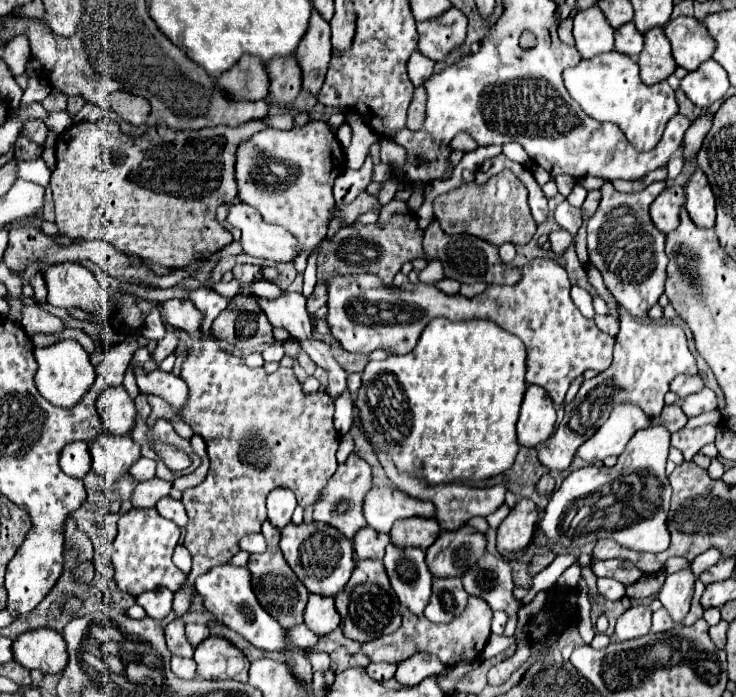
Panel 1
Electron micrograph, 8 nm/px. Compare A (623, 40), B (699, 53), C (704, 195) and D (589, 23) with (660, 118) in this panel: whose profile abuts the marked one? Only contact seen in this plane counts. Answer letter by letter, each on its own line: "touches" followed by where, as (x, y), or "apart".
A: touches (624, 53)
B: apart
C: apart
D: touches (597, 54)

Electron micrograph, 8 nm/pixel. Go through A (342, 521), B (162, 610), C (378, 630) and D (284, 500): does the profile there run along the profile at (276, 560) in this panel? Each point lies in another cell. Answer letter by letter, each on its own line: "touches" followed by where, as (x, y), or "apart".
A: apart
B: apart
C: apart
D: touches (272, 525)

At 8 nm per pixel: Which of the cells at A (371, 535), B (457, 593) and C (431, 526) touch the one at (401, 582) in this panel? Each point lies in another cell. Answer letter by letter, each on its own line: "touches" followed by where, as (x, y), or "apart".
A: touches (384, 550)
B: touches (428, 596)
C: touches (407, 547)

